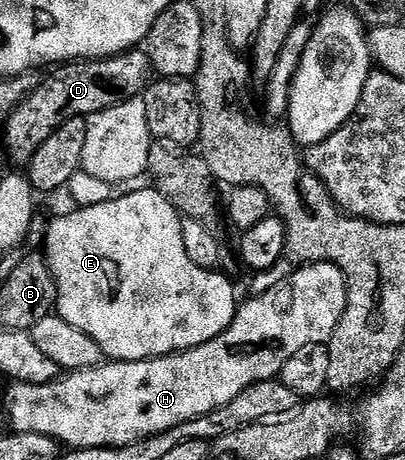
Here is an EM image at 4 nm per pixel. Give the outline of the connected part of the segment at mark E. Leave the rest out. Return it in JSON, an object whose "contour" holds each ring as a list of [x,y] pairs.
{"contour":[[[154,187],[141,189],[129,193],[127,196],[116,195],[113,200],[101,202],[100,205],[88,208],[76,207],[72,211],[57,217],[55,221],[52,219],[47,226],[45,259],[48,266],[51,267],[51,273],[59,291],[57,315],[65,318],[65,322],[77,326],[77,330],[85,330],[85,334],[89,334],[89,338],[93,338],[93,342],[97,342],[97,346],[101,346],[103,355],[108,361],[137,362],[138,360],[152,360],[158,356],[171,356],[174,352],[184,352],[217,338],[233,322],[237,311],[234,286],[222,276],[222,271],[193,266],[189,254],[185,254],[185,242],[181,239],[181,226],[183,225],[181,214],[167,201],[166,195],[162,191],[156,190]]]}

